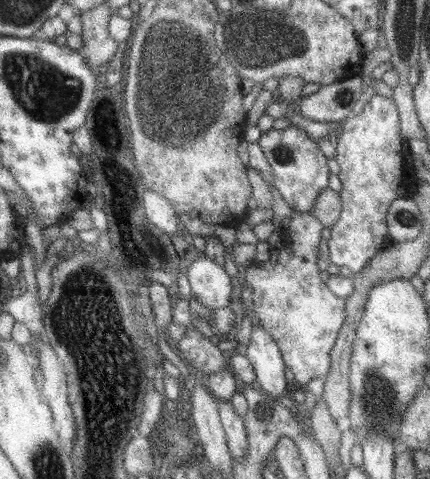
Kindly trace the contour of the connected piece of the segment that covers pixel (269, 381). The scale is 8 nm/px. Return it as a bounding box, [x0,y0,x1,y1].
[241,327,290,398]

